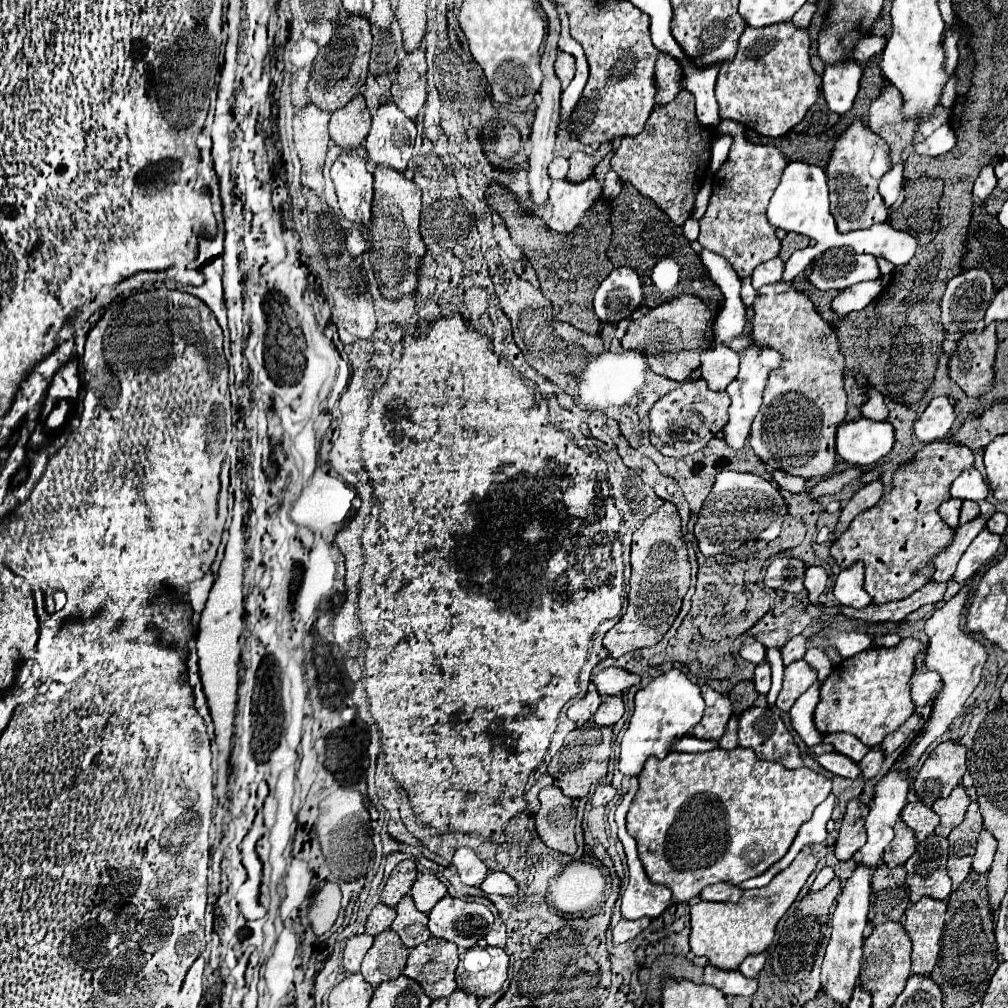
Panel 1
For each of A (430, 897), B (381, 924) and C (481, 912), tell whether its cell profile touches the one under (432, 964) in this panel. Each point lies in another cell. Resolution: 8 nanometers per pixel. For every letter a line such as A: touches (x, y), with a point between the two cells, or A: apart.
A: apart
B: apart
C: touches (447, 941)

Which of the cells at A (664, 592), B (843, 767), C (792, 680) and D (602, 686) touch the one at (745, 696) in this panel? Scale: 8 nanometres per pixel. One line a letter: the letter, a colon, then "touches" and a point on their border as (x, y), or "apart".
A: apart
B: apart
C: apart
D: apart

